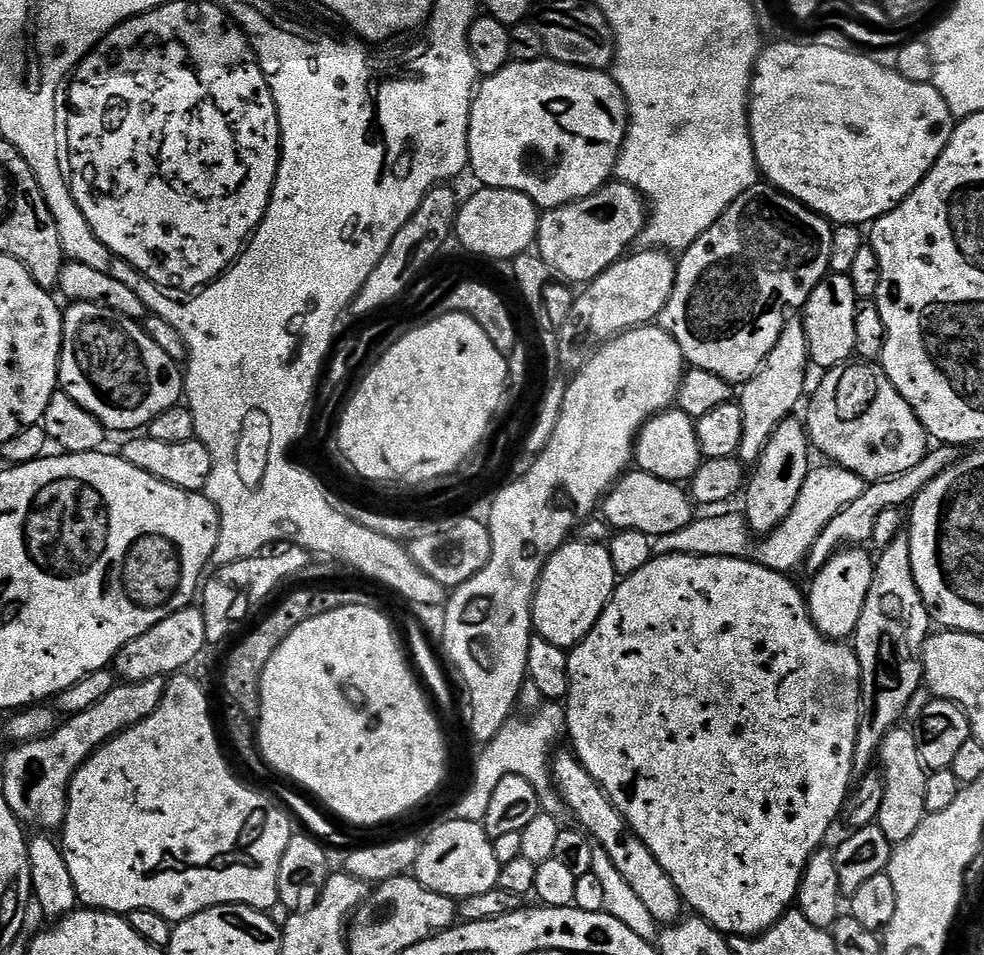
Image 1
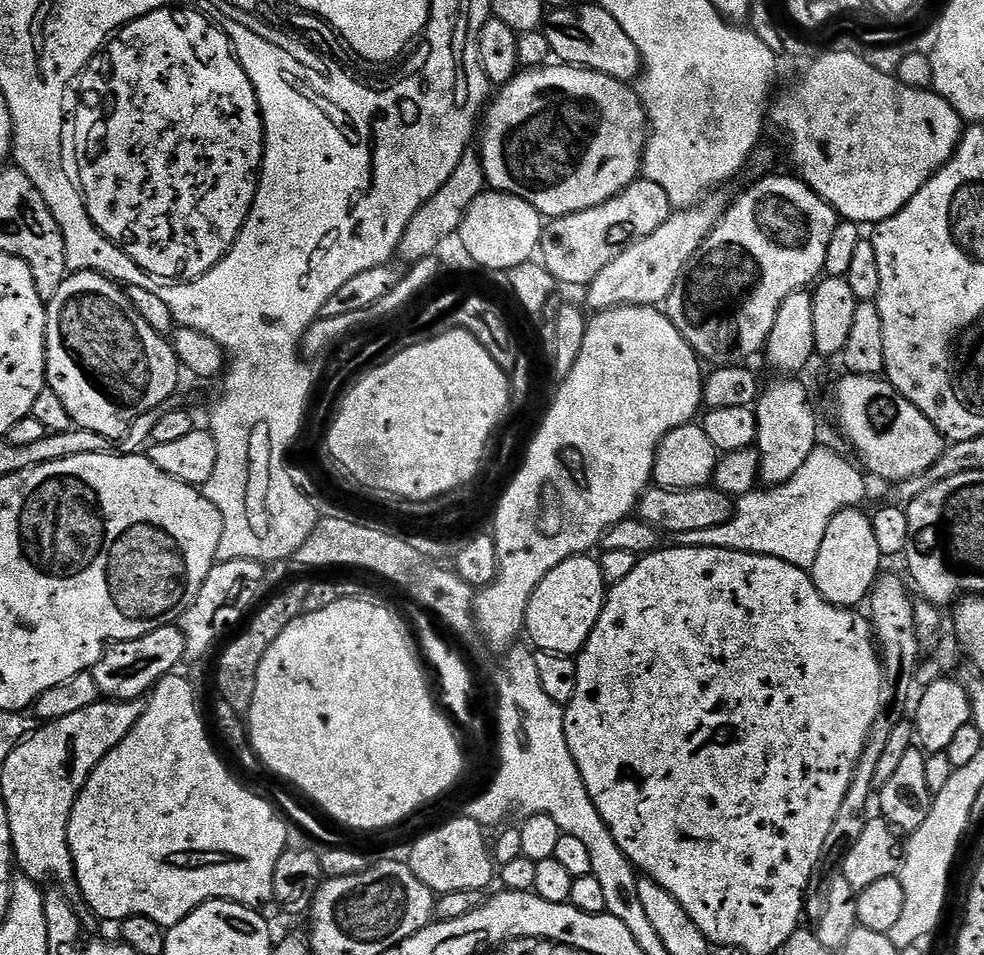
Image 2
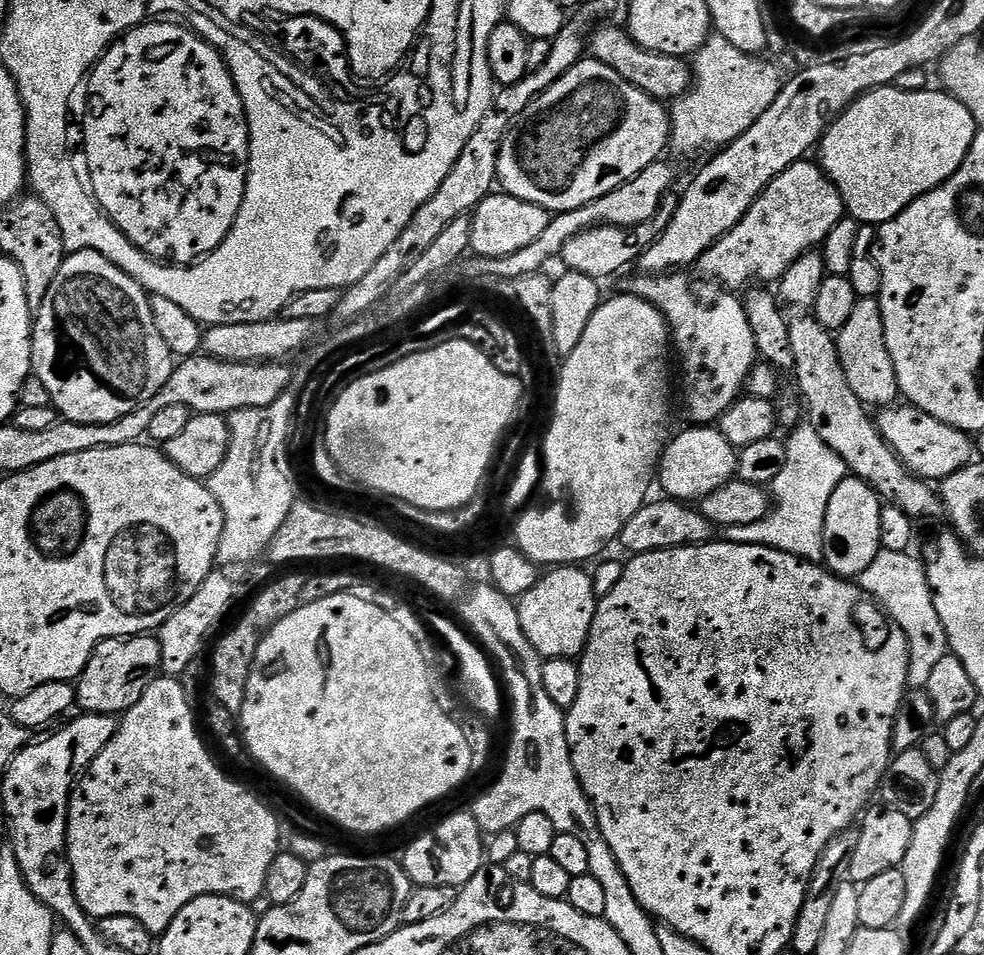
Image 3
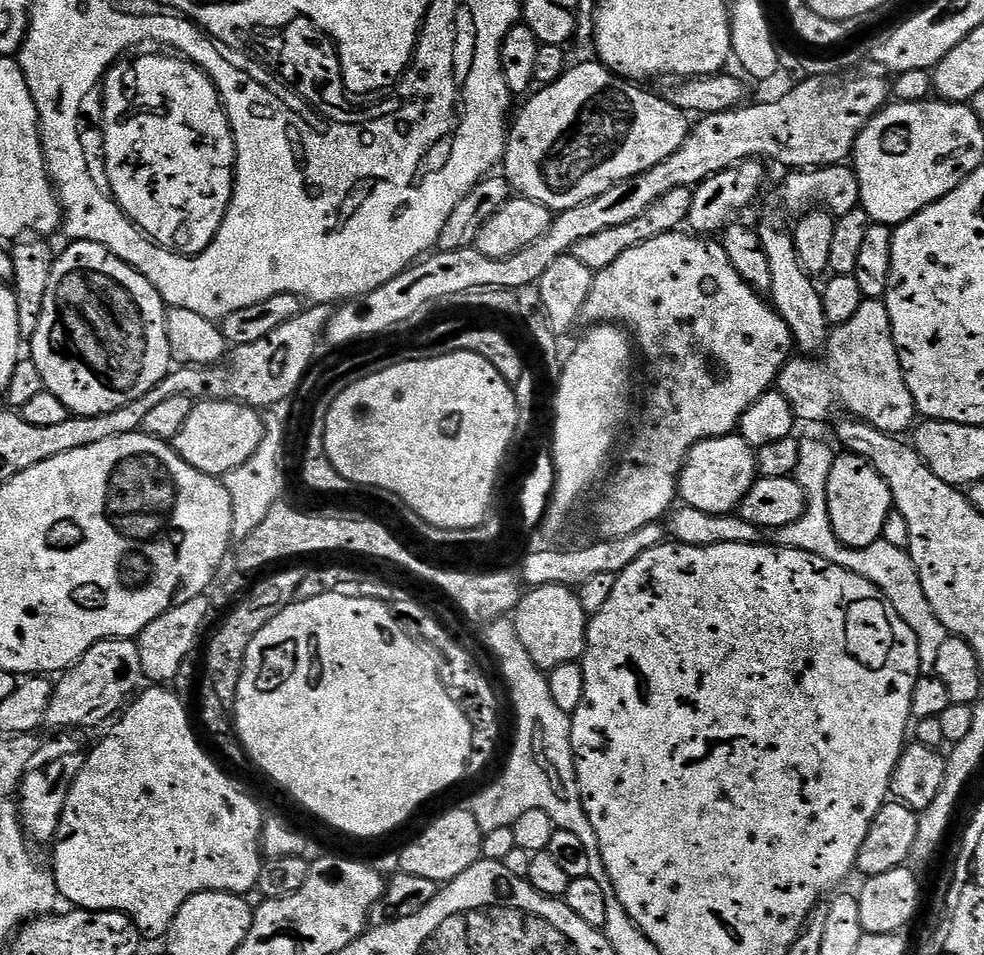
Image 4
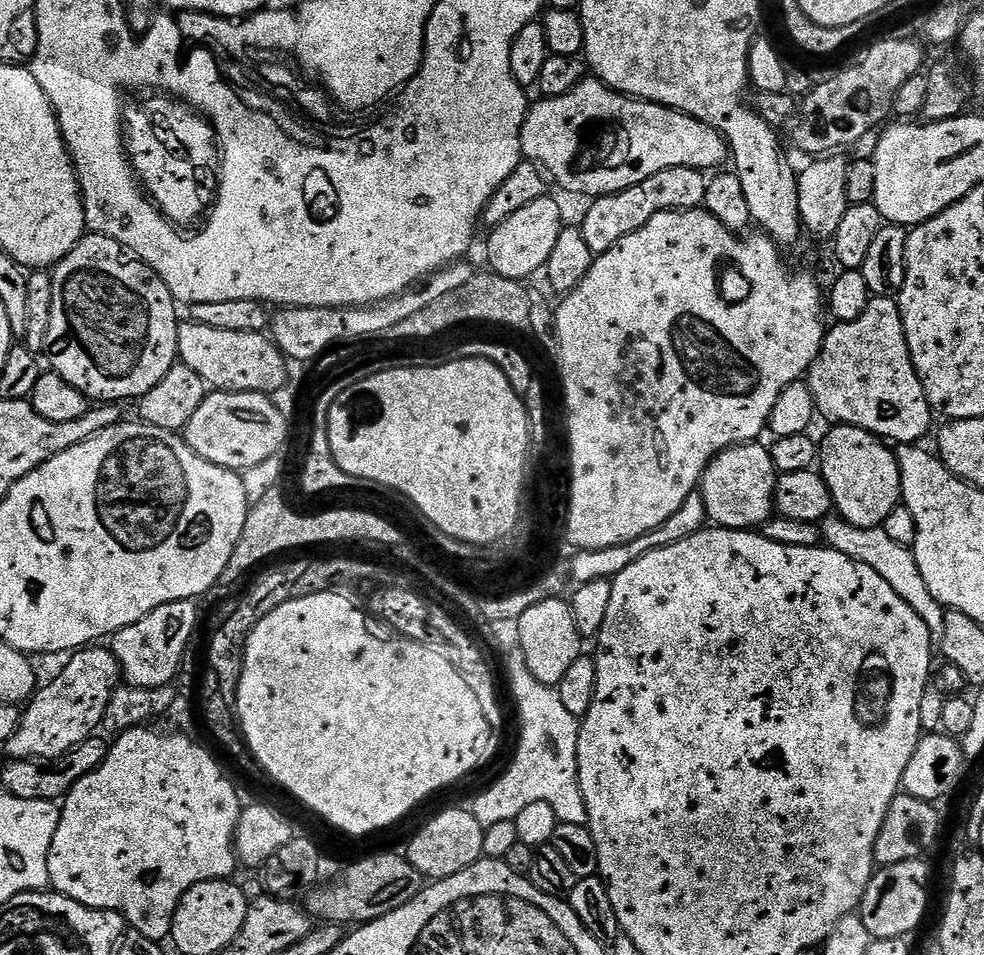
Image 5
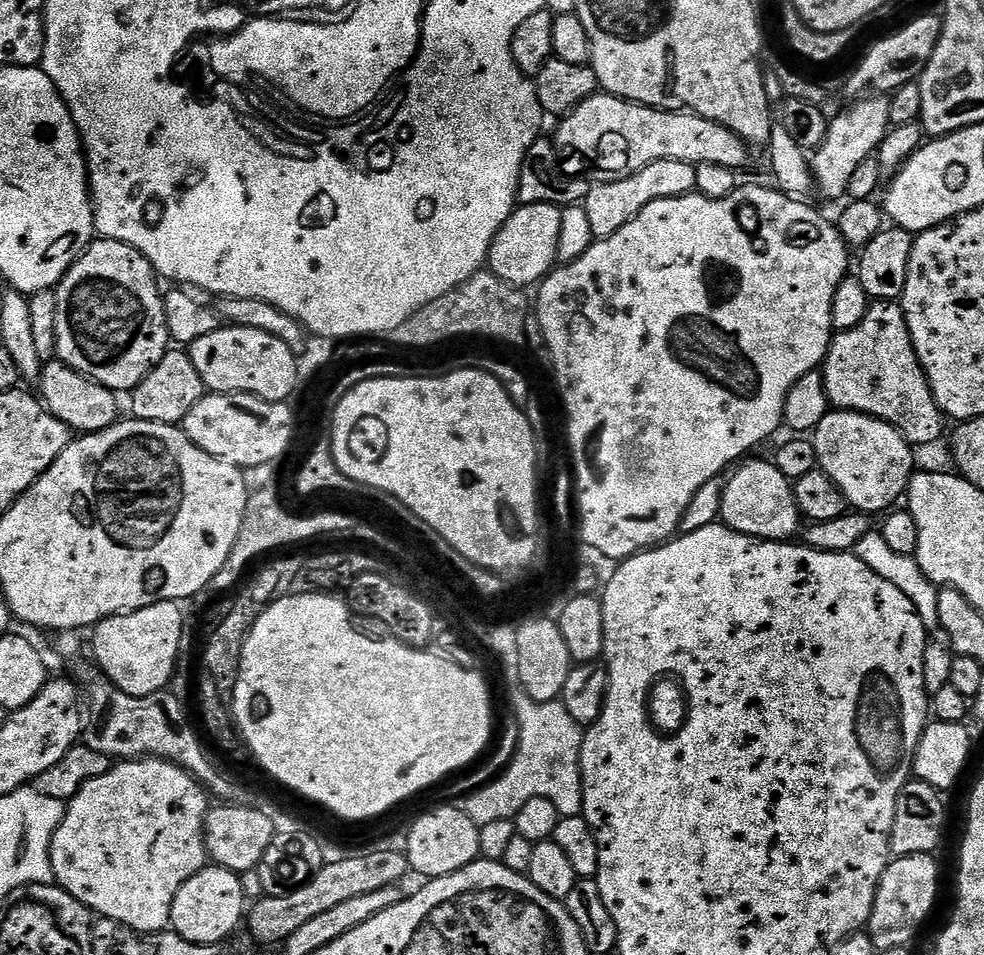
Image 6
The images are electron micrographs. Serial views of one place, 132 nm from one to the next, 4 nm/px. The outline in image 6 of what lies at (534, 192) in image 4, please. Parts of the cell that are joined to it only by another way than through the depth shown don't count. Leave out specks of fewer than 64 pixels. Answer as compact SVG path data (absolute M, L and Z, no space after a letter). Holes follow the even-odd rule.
M597 94L582 101L559 124L555 143L576 156L585 156L604 178L629 176L659 160L695 165L714 162L737 170L743 170L748 164L750 148L743 138L726 126L687 110L665 112L662 108L633 104L620 96Z

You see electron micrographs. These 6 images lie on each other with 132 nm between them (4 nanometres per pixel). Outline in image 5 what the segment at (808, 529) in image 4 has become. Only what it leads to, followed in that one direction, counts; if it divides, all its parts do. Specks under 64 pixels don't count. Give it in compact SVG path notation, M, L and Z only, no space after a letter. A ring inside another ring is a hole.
M838 514L828 516L822 521L822 540L827 547L870 566L870 570L874 570L874 574L886 578L886 582L890 582L894 594L898 594L898 598L902 598L910 606L910 610L914 610L914 614L918 614L918 618L922 618L922 622L926 622L933 645L940 645L946 609L943 604L937 602L934 594L930 594L930 589L926 587L926 581L922 578L922 570L918 570L916 554L912 548L898 546L898 542L893 542L887 536L883 526L859 528L853 524L847 524Z

